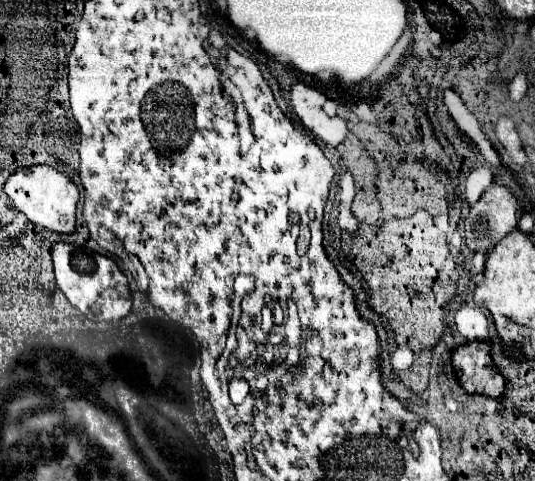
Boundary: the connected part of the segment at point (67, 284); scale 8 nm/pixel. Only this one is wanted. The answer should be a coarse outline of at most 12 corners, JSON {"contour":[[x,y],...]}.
{"contour":[[52,246],[56,284],[88,320],[132,310],[128,280],[108,256]]}

